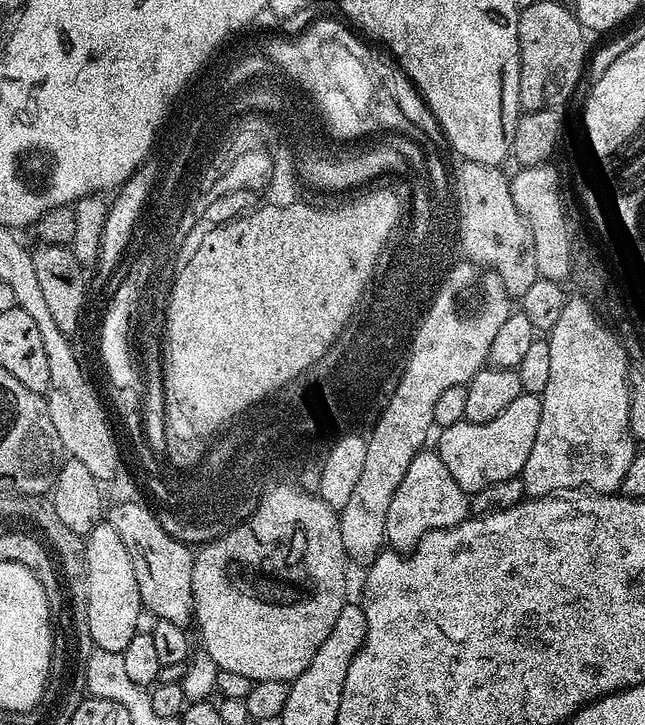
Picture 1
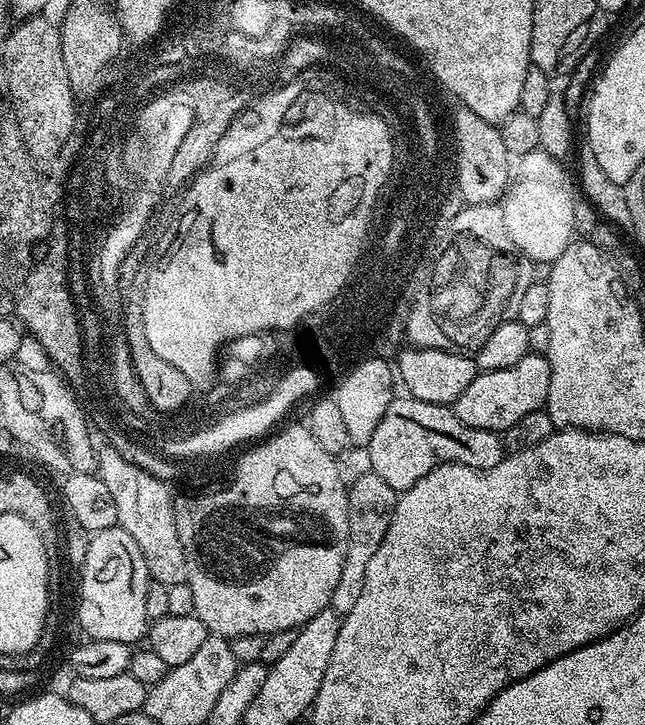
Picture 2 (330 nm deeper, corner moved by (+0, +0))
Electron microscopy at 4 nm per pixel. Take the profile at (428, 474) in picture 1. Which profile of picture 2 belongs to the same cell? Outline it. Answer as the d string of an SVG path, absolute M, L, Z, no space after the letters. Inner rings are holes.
M396 398L393 400L382 416L382 420L378 422L373 437L366 443L372 463L372 471L396 493L405 492L410 486L414 486L414 482L418 482L418 478L430 474L430 470L434 470L443 464L465 464L478 470L490 470L494 466L498 466L498 462L504 460L506 453L501 433L466 426L455 416L451 407L443 404L431 404L411 398L403 399Z

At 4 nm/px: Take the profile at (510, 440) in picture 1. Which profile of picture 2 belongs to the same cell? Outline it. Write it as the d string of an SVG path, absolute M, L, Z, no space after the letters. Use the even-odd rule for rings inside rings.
M530 354L522 358L522 362L510 366L510 370L477 371L474 382L470 382L470 386L466 386L462 394L458 394L458 398L450 407L466 426L503 434L524 415L544 408L548 402L549 390L550 362L547 355Z

